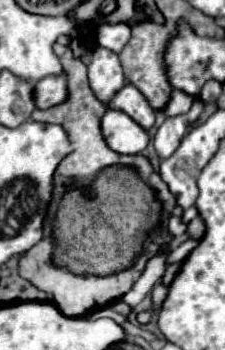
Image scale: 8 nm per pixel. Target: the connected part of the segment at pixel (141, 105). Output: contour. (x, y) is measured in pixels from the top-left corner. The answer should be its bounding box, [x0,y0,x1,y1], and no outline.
[109,83,155,129]

